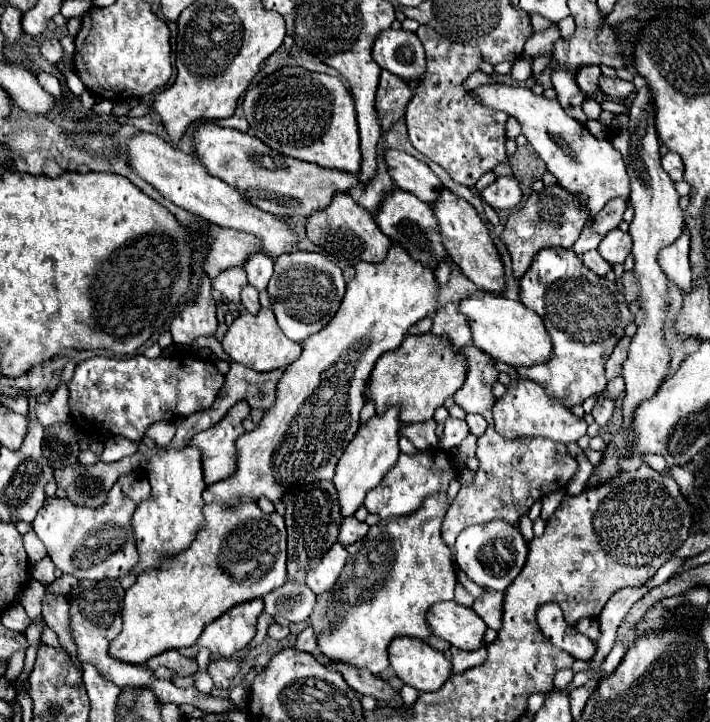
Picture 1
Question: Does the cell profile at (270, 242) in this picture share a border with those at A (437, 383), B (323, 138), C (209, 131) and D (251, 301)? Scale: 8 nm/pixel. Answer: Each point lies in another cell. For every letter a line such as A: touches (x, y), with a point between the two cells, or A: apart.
A: apart
B: apart
C: touches (236, 189)
D: apart

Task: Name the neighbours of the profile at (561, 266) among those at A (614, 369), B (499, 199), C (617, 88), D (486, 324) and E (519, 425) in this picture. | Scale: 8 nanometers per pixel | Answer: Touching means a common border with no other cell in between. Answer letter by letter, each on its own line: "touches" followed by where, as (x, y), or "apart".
A: touches (608, 358)
B: apart
C: apart
D: touches (544, 327)
E: touches (546, 391)

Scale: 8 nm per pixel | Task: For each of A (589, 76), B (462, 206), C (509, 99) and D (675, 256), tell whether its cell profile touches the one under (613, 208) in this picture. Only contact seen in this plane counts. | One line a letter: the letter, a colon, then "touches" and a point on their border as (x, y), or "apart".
A: apart
B: apart
C: touches (606, 202)
D: apart

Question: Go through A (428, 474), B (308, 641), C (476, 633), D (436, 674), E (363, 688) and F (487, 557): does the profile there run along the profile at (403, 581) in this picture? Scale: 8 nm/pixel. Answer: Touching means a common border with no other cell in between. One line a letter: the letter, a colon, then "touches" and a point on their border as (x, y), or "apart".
A: touches (417, 509)
B: touches (317, 637)
C: touches (428, 610)
D: touches (396, 637)
E: touches (353, 667)
F: touches (453, 559)

